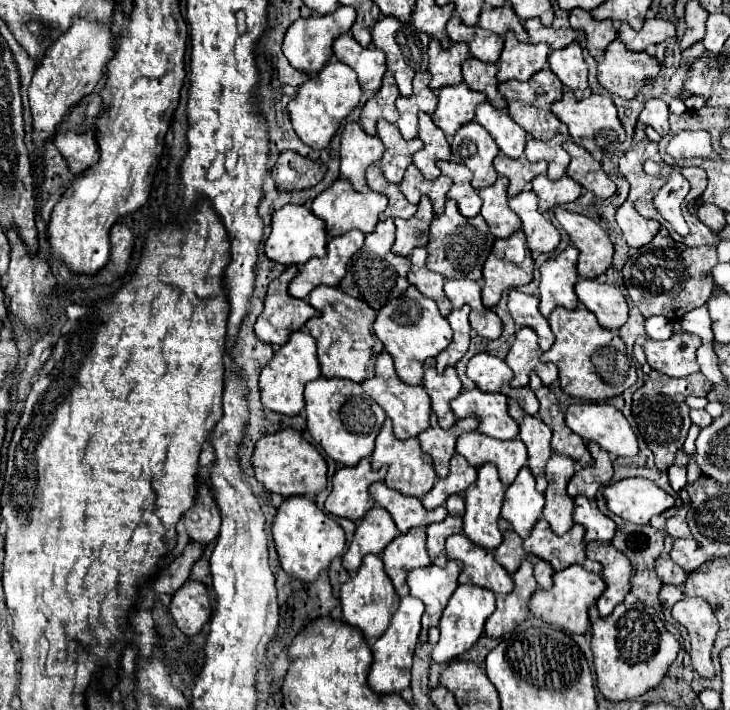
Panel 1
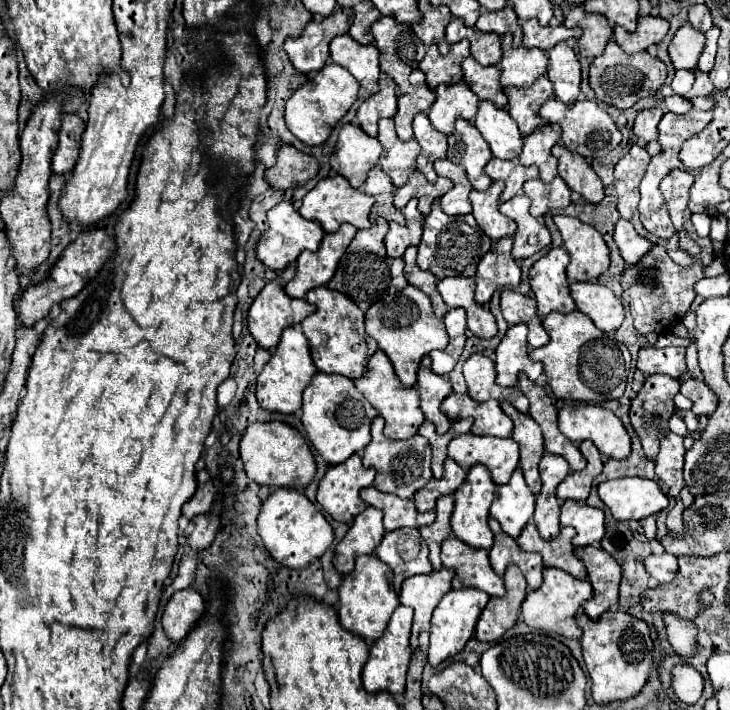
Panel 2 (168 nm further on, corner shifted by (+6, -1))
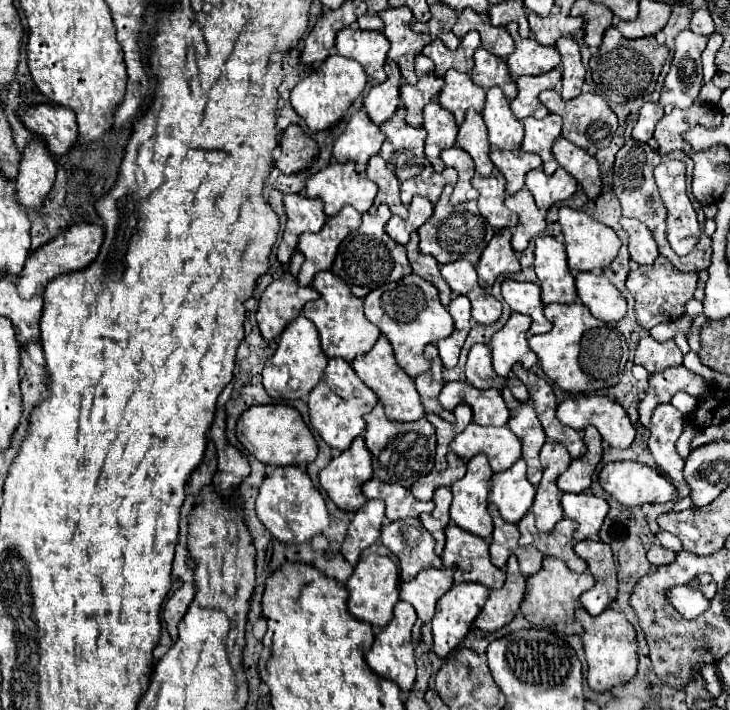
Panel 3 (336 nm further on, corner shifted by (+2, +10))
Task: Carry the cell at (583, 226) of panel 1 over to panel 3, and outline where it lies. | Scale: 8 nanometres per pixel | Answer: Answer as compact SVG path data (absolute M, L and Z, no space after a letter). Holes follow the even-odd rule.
M561 207L559 209L559 225L563 229L563 243L565 243L565 249L567 249L567 263L569 263L569 269L573 276L576 276L582 271L599 271L605 269L619 253L619 247L621 247L621 239L617 237L617 233L595 221L593 217L589 217L587 213L583 211L575 211L575 209L569 209L569 207Z

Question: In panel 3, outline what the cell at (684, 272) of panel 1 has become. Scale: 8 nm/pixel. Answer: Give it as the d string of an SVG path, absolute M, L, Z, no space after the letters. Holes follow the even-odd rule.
M657 257L653 265L639 265L627 277L627 289L635 297L635 317L637 323L645 329L651 329L665 321L675 321L685 313L685 303L693 297L697 289L697 275L693 273L679 273L671 261L665 257Z

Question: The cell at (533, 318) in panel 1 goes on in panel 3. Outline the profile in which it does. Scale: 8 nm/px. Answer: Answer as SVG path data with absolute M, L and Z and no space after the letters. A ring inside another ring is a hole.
M505 279L501 285L503 299L515 313L529 315L533 319L531 323L531 333L547 333L551 329L551 323L543 315L543 303L541 303L541 289L537 283L521 283L513 279Z

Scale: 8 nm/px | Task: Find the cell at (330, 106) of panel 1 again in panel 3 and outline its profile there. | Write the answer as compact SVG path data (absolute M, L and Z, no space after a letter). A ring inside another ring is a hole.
M331 55L311 75L307 75L293 87L291 105L297 111L297 115L305 119L311 131L325 131L347 113L353 101L363 93L365 83L367 83L365 69L357 61L345 59L341 55Z

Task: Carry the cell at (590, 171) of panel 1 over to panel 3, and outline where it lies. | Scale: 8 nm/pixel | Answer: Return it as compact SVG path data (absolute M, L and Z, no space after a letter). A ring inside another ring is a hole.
M559 137L555 141L553 155L559 161L559 167L577 179L589 199L597 199L601 195L601 173L595 157L591 157L585 149L573 145L565 137Z

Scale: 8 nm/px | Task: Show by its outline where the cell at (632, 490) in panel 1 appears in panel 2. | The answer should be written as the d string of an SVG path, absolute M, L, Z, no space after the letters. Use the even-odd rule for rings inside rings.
M617 478L599 484L599 498L615 520L641 520L667 508L669 498L653 480Z

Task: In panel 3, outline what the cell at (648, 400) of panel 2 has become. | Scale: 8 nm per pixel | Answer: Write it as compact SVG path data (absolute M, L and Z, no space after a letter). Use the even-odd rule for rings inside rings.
M679 365L679 367L669 367L665 371L659 371L659 373L653 373L649 377L649 389L647 389L647 395L645 399L639 403L639 417L641 417L641 423L645 427L649 427L649 419L651 419L651 411L661 405L661 403L669 403L671 397L677 393L677 391L685 391L693 397L699 397L705 389L707 381L689 371L687 367Z

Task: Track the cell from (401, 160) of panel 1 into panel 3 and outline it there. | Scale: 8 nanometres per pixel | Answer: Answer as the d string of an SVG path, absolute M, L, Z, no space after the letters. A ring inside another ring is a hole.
M397 109L395 115L379 127L385 133L385 143L379 155L399 181L407 181L419 175L425 167L425 129L411 127L405 121L405 109Z

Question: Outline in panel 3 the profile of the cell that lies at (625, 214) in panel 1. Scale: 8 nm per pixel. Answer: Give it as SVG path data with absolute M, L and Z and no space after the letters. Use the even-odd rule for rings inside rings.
M621 219L623 229L629 233L629 253L631 253L631 261L635 261L637 265L649 265L657 259L657 245L647 229L645 223L637 221L637 219Z

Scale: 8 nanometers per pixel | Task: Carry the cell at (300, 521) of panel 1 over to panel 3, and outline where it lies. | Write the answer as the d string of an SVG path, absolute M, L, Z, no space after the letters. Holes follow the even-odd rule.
M275 467L259 485L257 495L259 521L283 543L305 543L329 527L329 513L323 495L315 489L307 471L299 467Z

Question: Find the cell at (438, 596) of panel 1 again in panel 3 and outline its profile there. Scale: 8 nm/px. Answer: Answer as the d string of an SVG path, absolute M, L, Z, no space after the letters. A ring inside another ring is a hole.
M425 569L417 573L413 581L401 583L399 597L407 603L411 603L417 611L417 625L415 625L415 637L419 637L421 625L429 623L435 613L437 599L449 591L453 585L453 569Z

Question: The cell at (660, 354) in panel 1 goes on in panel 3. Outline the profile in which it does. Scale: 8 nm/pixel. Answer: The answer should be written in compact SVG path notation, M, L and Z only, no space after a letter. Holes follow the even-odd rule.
M645 337L637 343L635 363L645 367L649 373L657 373L657 371L663 371L667 367L681 365L683 363L683 353L675 345L675 341L659 343L651 337Z

